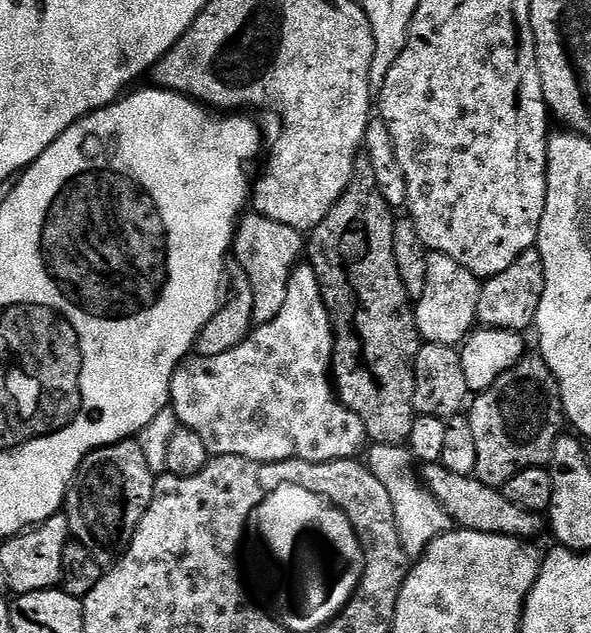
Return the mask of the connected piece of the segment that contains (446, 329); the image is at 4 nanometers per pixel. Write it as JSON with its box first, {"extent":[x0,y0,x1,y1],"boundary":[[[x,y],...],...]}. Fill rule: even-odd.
{"extent":[415,253,481,346],"boundary":[[[430,253],[427,260],[427,288],[423,288],[423,296],[416,299],[415,313],[417,315],[417,331],[421,333],[425,342],[435,344],[447,344],[457,346],[464,343],[474,329],[477,322],[477,309],[479,308],[479,296],[481,295],[481,282],[477,275],[473,274],[463,264],[451,260],[451,256]]]}

